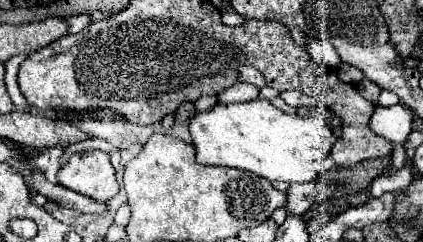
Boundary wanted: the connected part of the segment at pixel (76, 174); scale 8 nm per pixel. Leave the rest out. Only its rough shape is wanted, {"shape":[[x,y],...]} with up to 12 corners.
{"shape":[[72,155],[58,183],[102,203],[118,193],[110,155]]}

